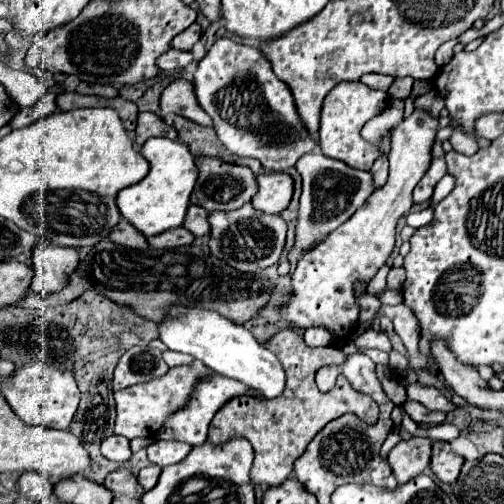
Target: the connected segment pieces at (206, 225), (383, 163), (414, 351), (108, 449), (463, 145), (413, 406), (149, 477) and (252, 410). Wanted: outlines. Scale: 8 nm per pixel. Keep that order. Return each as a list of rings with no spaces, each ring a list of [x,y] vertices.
[[[192,204],[188,208],[184,228],[188,228],[194,236],[206,236],[210,234],[210,222],[208,222],[208,212],[202,206]]]
[[[380,154],[380,156],[376,158],[376,162],[374,162],[374,166],[372,166],[370,172],[372,172],[372,176],[374,176],[376,188],[382,186],[382,184],[386,182],[386,178],[388,178],[388,156],[386,156],[386,154]]]
[[[398,304],[398,306],[382,306],[378,310],[378,314],[388,316],[394,322],[394,330],[396,334],[402,338],[408,354],[410,354],[410,362],[412,368],[426,368],[426,358],[418,354],[418,340],[420,340],[420,322],[416,318],[416,314],[406,306],[406,304]]]
[[[110,436],[102,442],[102,454],[112,462],[126,462],[132,456],[130,442],[124,436]]]
[[[458,130],[452,134],[450,144],[452,144],[454,152],[460,152],[460,154],[464,154],[464,156],[472,156],[472,154],[478,152],[478,144],[474,142],[474,138],[468,136],[468,134],[464,134],[464,132],[460,134]]]
[[[408,400],[408,402],[404,404],[404,410],[406,410],[408,416],[410,416],[414,422],[418,422],[418,424],[430,424],[430,426],[434,426],[434,424],[444,422],[444,418],[446,418],[444,412],[430,412],[430,410],[426,410],[420,402],[414,402],[414,400]]]
[[[146,466],[146,468],[142,468],[140,474],[138,474],[140,486],[142,486],[144,490],[152,490],[152,488],[156,486],[156,482],[158,482],[160,470],[162,470],[160,466]]]
[[[292,330],[278,332],[270,342],[266,342],[266,348],[280,358],[286,370],[284,394],[274,400],[252,398],[252,396],[232,398],[212,418],[212,426],[208,428],[208,442],[224,444],[224,442],[230,442],[232,438],[240,438],[240,436],[246,438],[252,444],[256,454],[252,470],[250,470],[252,484],[274,488],[286,482],[286,478],[292,474],[292,466],[296,458],[304,454],[304,450],[308,448],[308,442],[312,442],[312,438],[328,422],[348,412],[364,412],[364,422],[374,424],[378,418],[378,406],[368,396],[358,394],[344,376],[338,378],[338,384],[328,394],[322,394],[316,388],[314,374],[318,368],[344,362],[346,354],[340,348],[336,346],[310,348],[308,344],[304,344],[302,334],[296,334]]]

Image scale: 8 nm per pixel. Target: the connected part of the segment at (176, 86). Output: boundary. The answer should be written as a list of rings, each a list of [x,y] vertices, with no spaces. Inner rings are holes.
[[[178,78],[178,80],[174,80],[174,82],[162,92],[162,96],[160,96],[160,116],[164,118],[164,116],[170,114],[170,112],[180,114],[180,116],[184,116],[184,118],[188,118],[188,120],[192,120],[192,122],[196,122],[196,124],[200,124],[200,126],[212,126],[212,118],[210,118],[210,116],[204,112],[204,108],[196,102],[196,92],[192,90],[192,82],[190,82],[190,80]]]

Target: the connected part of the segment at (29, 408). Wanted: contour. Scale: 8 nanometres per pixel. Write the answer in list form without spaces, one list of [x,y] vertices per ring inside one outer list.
[[[36,360],[16,370],[16,374],[10,380],[10,386],[4,388],[4,398],[24,422],[66,430],[76,414],[76,408],[80,402],[80,390],[74,382],[72,372],[60,370],[42,360]]]

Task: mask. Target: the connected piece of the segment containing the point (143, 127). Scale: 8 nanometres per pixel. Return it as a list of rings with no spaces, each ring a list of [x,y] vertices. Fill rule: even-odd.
[[[142,112],[138,116],[138,126],[136,126],[136,138],[134,138],[136,148],[140,148],[152,136],[164,136],[164,138],[176,140],[178,132],[176,132],[174,126],[168,126],[158,114],[154,114],[154,112]]]

